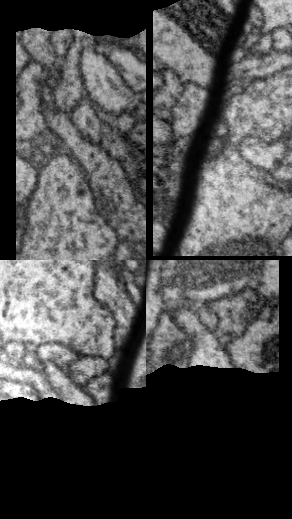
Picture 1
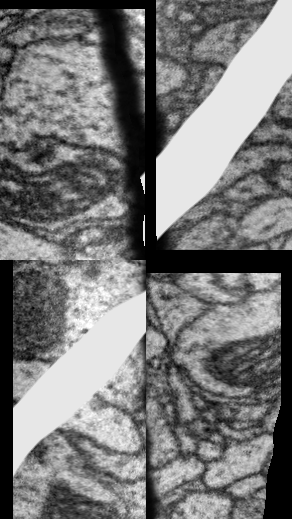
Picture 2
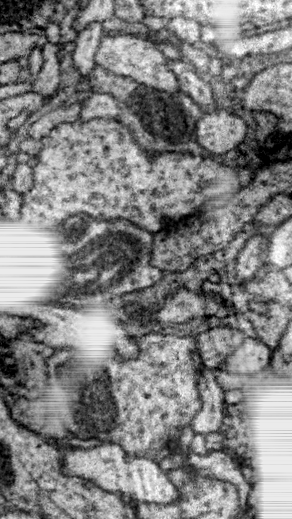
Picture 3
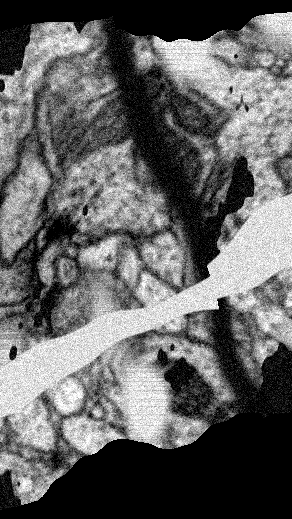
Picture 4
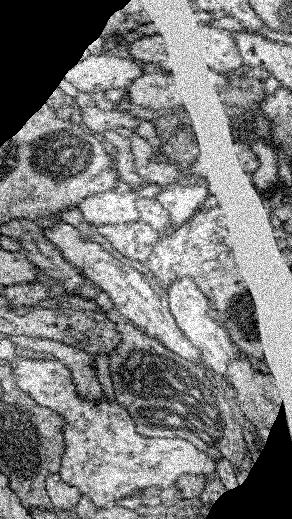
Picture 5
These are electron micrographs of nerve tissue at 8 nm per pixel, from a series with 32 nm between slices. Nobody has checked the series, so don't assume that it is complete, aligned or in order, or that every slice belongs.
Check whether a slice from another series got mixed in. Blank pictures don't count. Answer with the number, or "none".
none

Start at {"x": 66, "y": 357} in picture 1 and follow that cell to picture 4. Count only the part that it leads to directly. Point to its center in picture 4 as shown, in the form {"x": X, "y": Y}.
{"x": 260, "y": 59}

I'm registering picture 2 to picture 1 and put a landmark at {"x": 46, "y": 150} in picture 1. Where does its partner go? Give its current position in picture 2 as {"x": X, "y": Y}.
{"x": 174, "y": 113}

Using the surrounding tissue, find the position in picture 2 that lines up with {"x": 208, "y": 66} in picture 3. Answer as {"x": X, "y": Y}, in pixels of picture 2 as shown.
{"x": 163, "y": 9}

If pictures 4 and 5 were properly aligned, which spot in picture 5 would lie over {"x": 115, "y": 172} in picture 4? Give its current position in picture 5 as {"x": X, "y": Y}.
{"x": 212, "y": 270}

